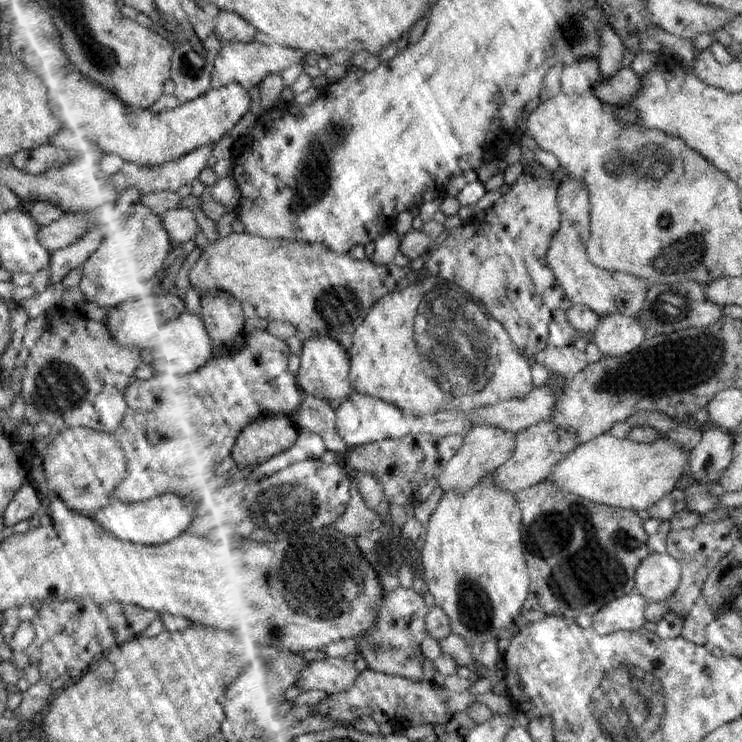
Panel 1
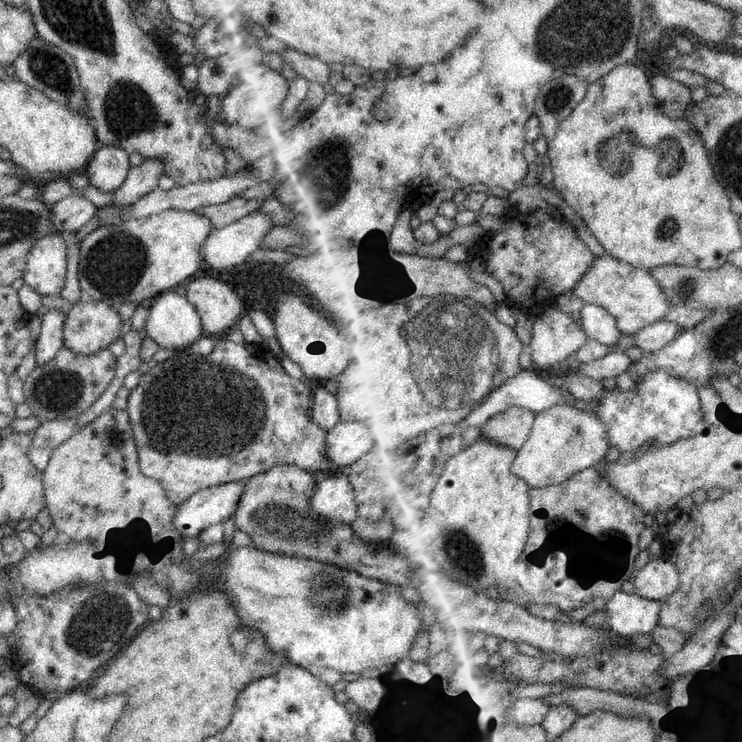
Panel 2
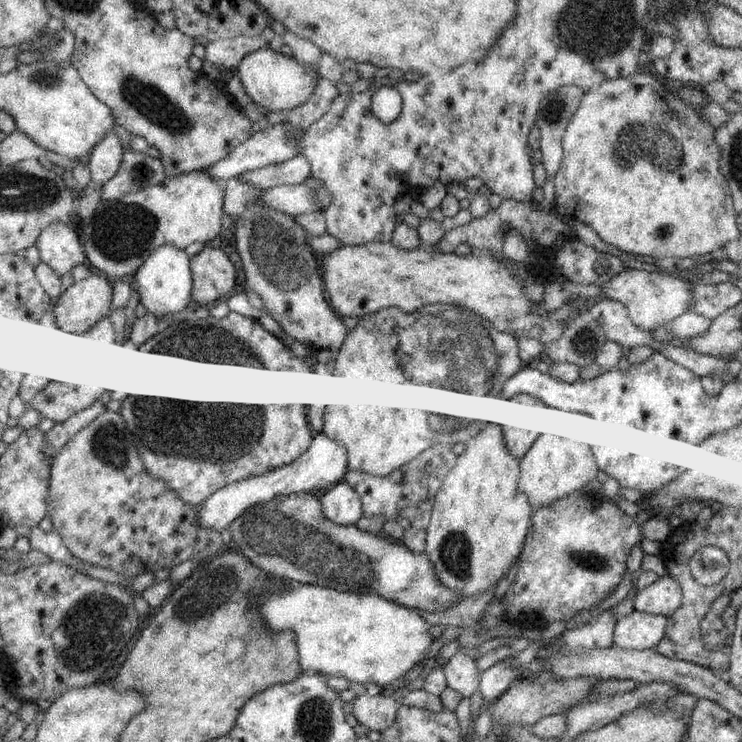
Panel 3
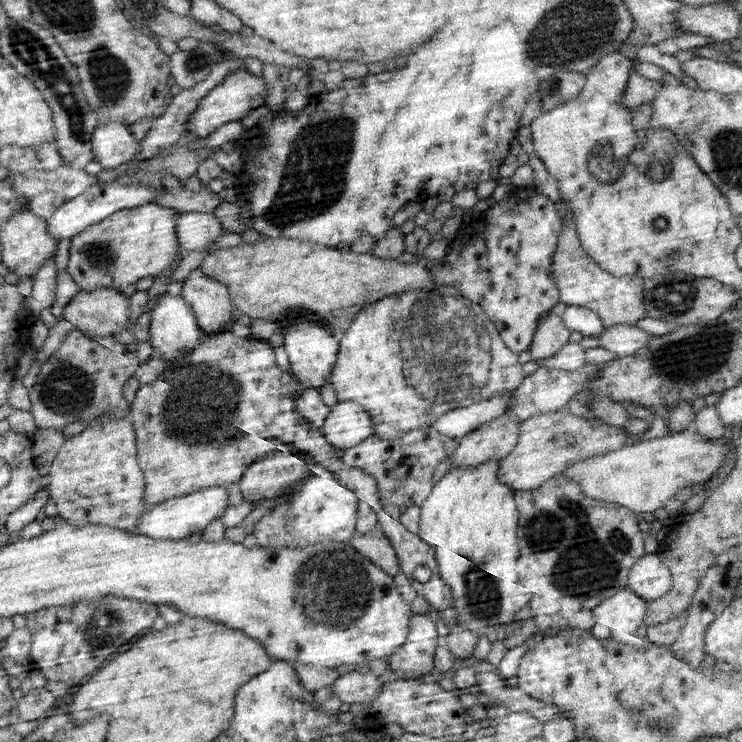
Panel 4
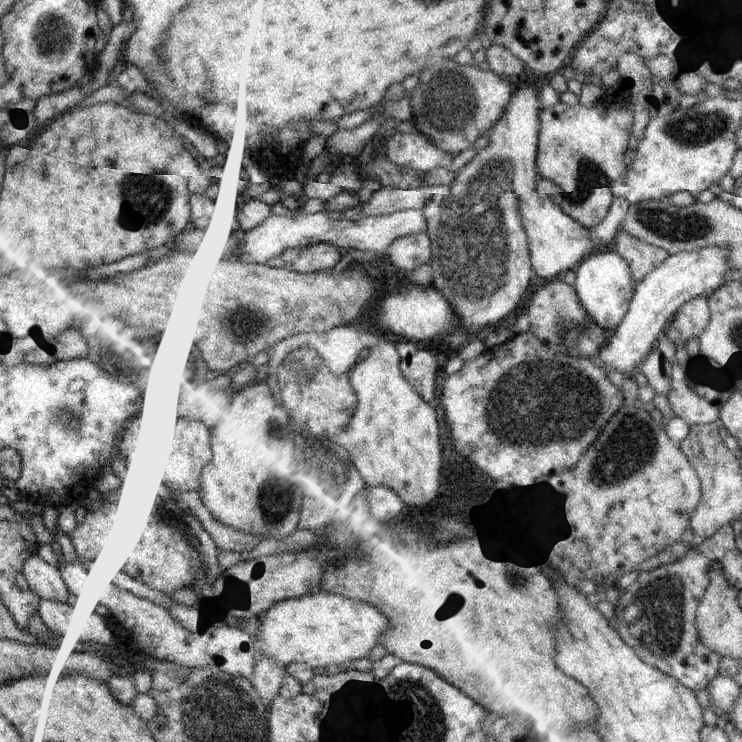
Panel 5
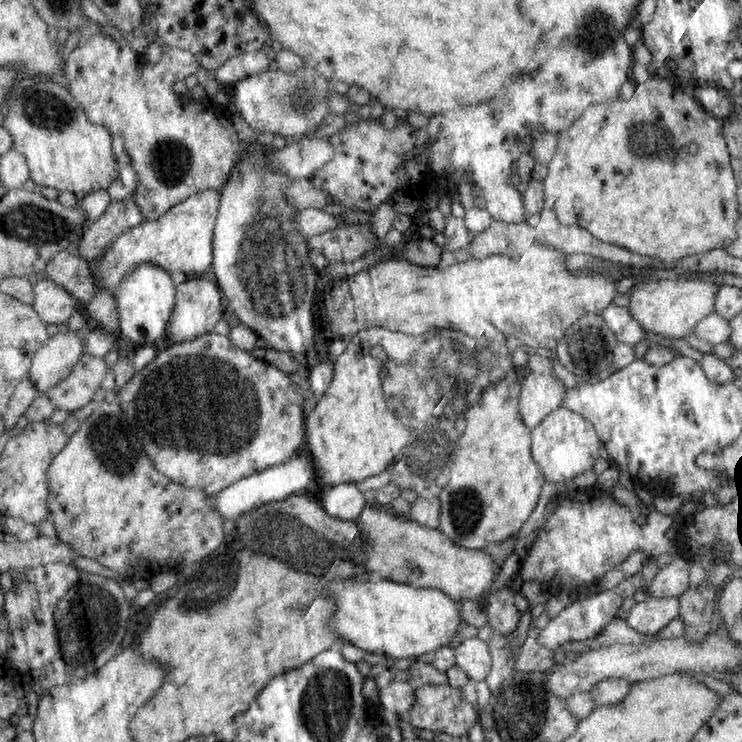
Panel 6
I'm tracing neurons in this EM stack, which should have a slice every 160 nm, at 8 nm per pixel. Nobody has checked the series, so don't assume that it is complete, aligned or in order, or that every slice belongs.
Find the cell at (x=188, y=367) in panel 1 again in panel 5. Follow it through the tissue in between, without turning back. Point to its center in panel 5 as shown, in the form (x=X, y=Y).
(x=602, y=283)

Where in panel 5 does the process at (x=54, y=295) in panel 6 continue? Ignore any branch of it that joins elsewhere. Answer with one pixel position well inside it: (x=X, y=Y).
(x=688, y=320)

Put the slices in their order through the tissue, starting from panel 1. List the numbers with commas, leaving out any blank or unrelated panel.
1, 4, 2, 3, 6, 5

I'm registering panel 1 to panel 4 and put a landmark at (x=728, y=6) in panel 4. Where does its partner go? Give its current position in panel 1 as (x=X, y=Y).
(x=735, y=6)

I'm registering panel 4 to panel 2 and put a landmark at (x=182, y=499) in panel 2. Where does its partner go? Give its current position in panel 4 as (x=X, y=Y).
(x=189, y=498)

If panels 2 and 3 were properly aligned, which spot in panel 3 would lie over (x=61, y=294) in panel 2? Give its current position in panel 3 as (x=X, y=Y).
(x=65, y=260)

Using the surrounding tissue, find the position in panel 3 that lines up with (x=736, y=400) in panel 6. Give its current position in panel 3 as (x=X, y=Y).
(x=731, y=397)

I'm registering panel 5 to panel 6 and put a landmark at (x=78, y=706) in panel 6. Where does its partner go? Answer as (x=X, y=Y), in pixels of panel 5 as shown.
(x=665, y=706)

